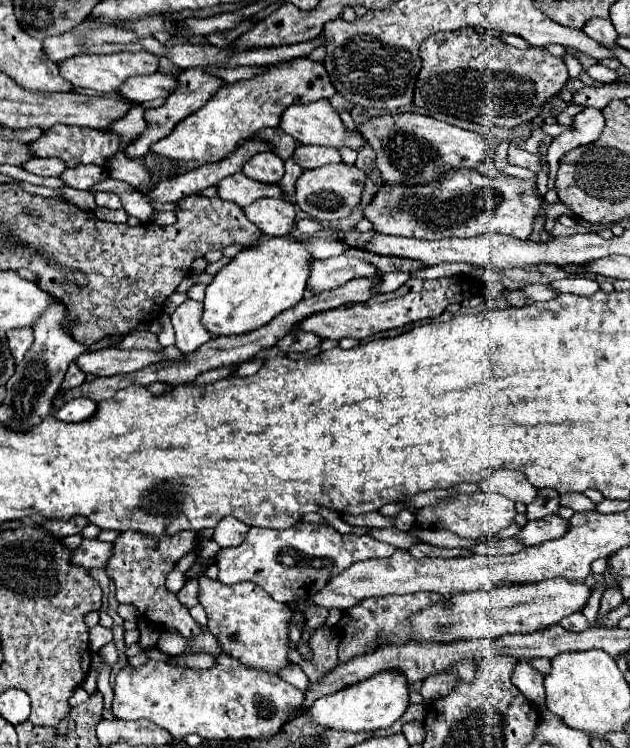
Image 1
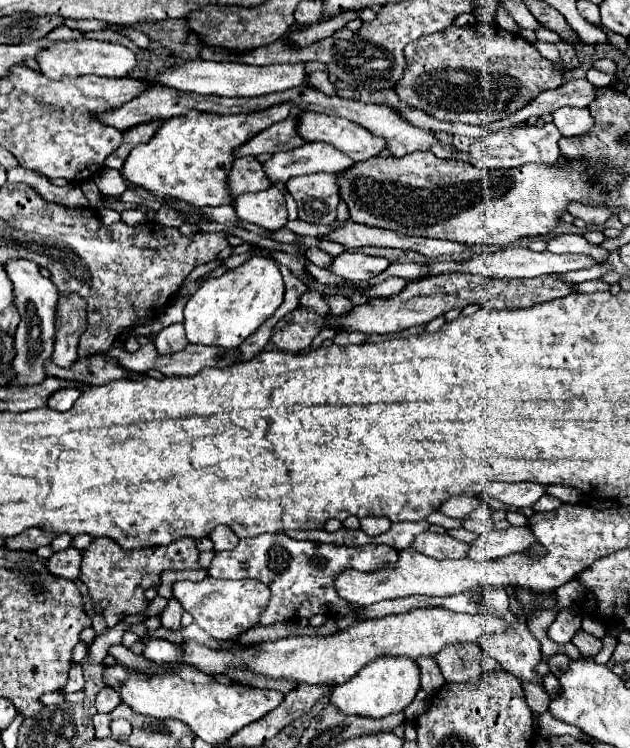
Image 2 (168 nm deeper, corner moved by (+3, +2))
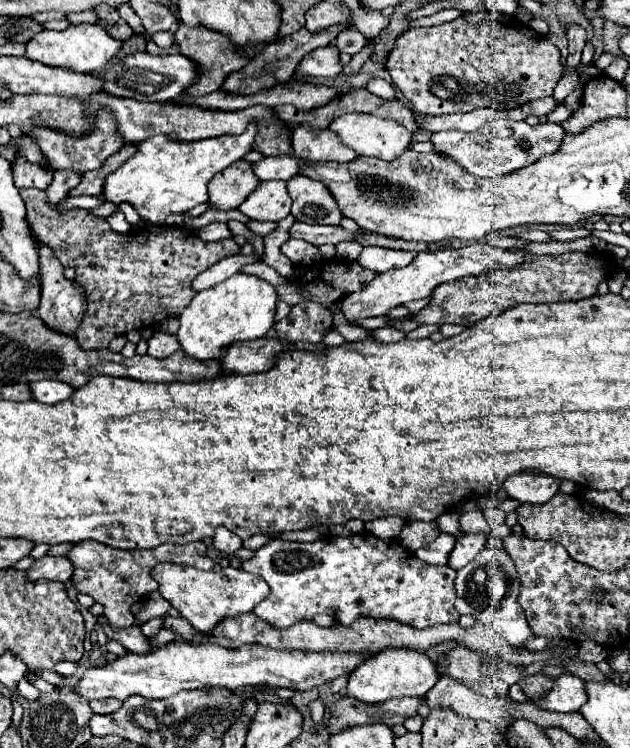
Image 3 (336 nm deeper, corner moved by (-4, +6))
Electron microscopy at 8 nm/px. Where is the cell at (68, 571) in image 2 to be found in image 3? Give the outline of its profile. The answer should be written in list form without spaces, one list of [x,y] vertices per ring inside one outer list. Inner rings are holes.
[[[43,556],[33,562],[31,568],[25,570],[29,582],[37,580],[53,580],[53,582],[67,582],[73,574],[73,564],[65,556]]]

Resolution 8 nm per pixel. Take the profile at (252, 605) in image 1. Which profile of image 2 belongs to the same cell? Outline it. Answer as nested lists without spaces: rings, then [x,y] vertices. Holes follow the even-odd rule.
[[[210,576],[202,582],[174,582],[172,594],[194,616],[194,622],[218,640],[238,640],[244,632],[258,626],[258,618],[270,602],[270,588],[258,580],[216,580]]]

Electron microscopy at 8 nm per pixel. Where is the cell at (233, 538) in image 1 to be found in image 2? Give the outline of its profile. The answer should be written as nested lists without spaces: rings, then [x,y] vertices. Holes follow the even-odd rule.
[[[216,526],[210,532],[210,540],[214,542],[214,550],[222,552],[222,550],[230,550],[238,544],[238,536],[228,528],[228,526]]]

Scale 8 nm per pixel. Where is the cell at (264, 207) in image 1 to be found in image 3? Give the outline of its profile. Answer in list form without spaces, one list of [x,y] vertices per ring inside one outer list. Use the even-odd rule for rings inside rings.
[[[281,180],[259,182],[259,186],[249,194],[249,198],[239,206],[239,210],[251,220],[283,220],[291,210],[291,198],[287,186]]]

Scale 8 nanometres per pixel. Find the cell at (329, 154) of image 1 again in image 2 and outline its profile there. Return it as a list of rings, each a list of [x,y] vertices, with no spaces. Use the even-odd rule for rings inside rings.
[[[306,142],[300,148],[278,152],[268,162],[264,170],[272,182],[286,182],[292,176],[312,174],[312,172],[342,172],[352,166],[352,158],[336,150],[326,142]]]

